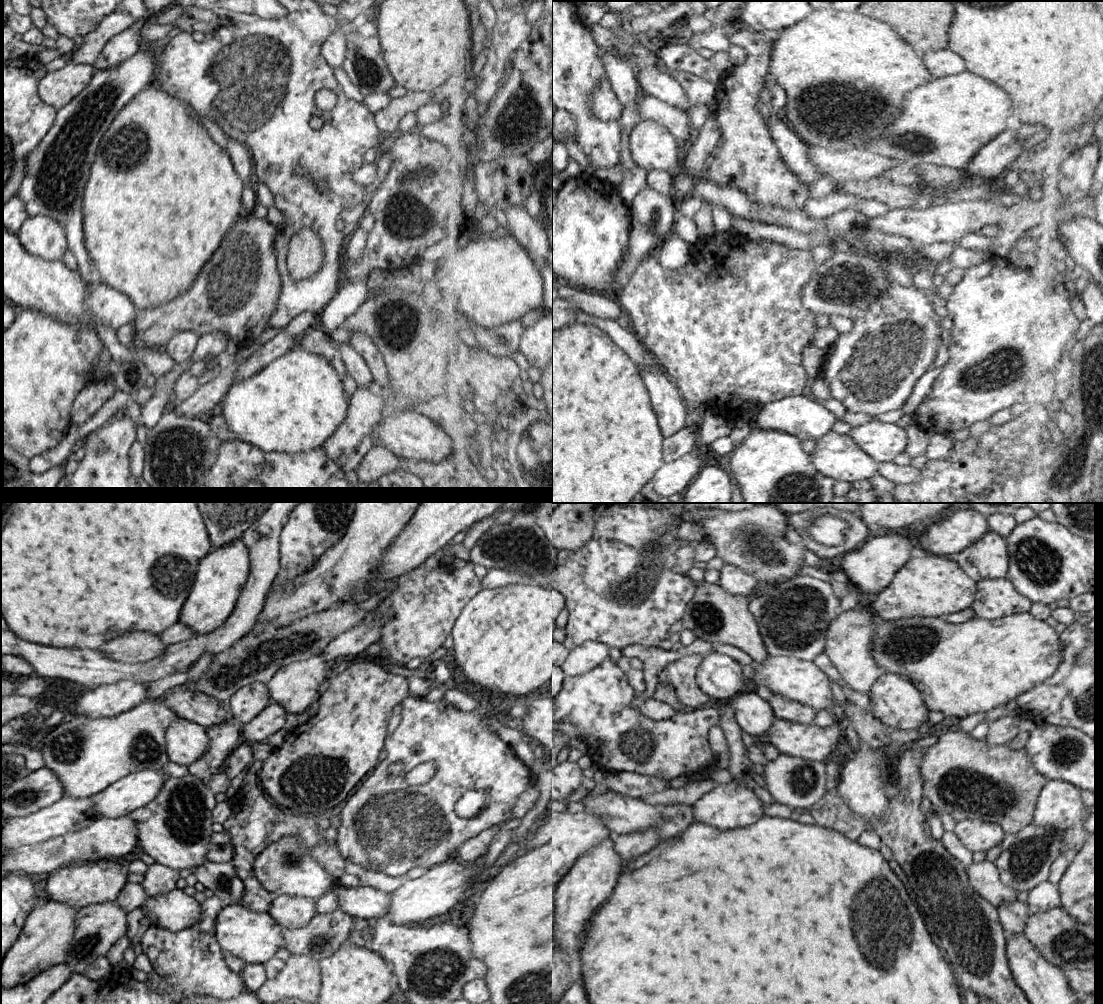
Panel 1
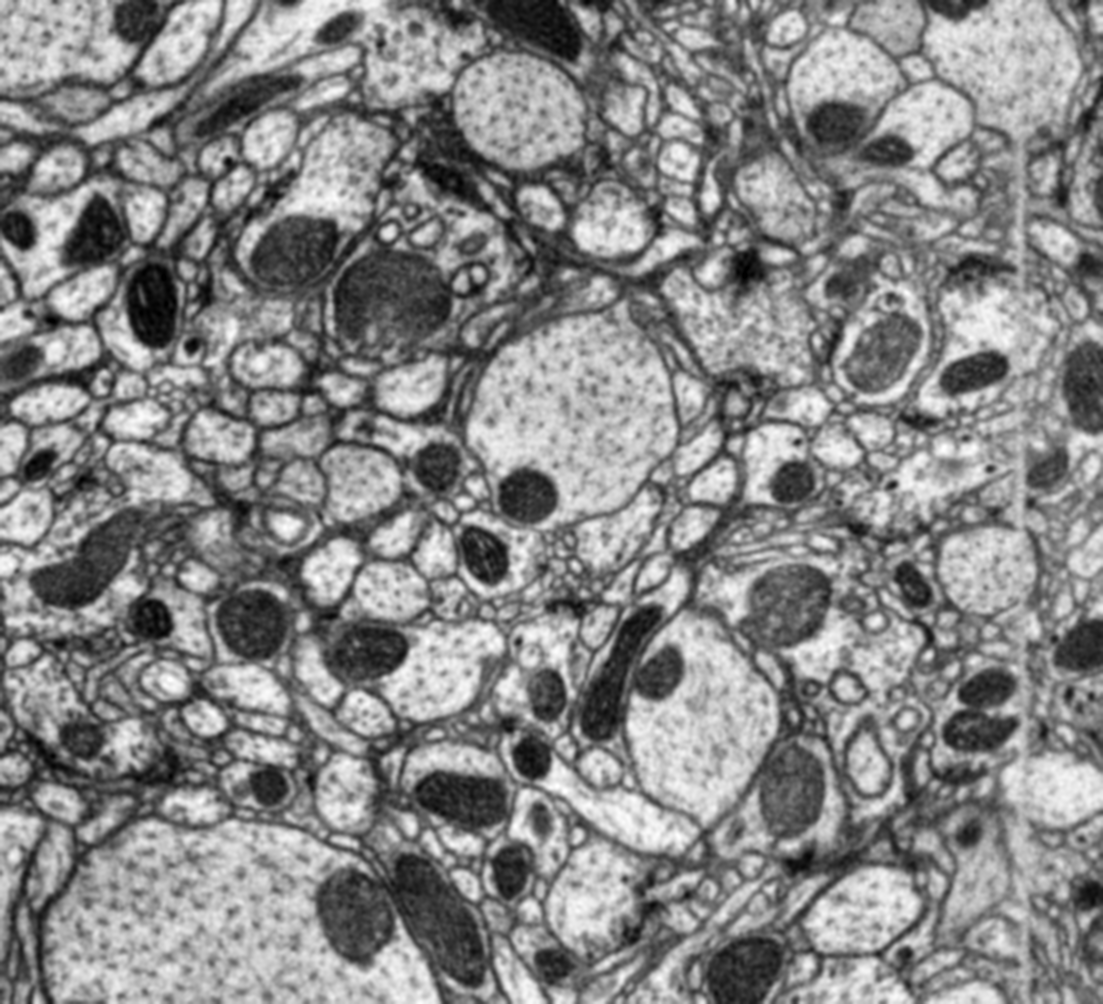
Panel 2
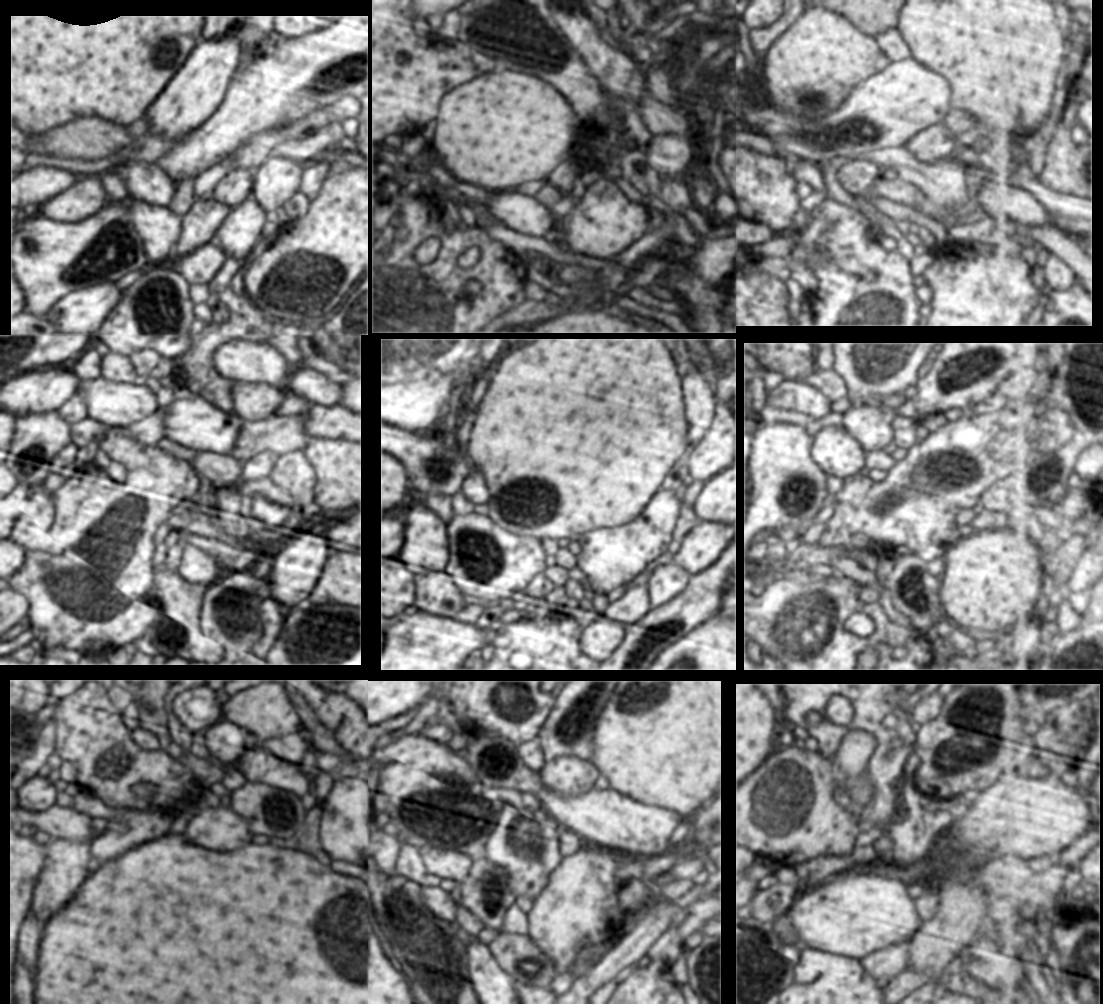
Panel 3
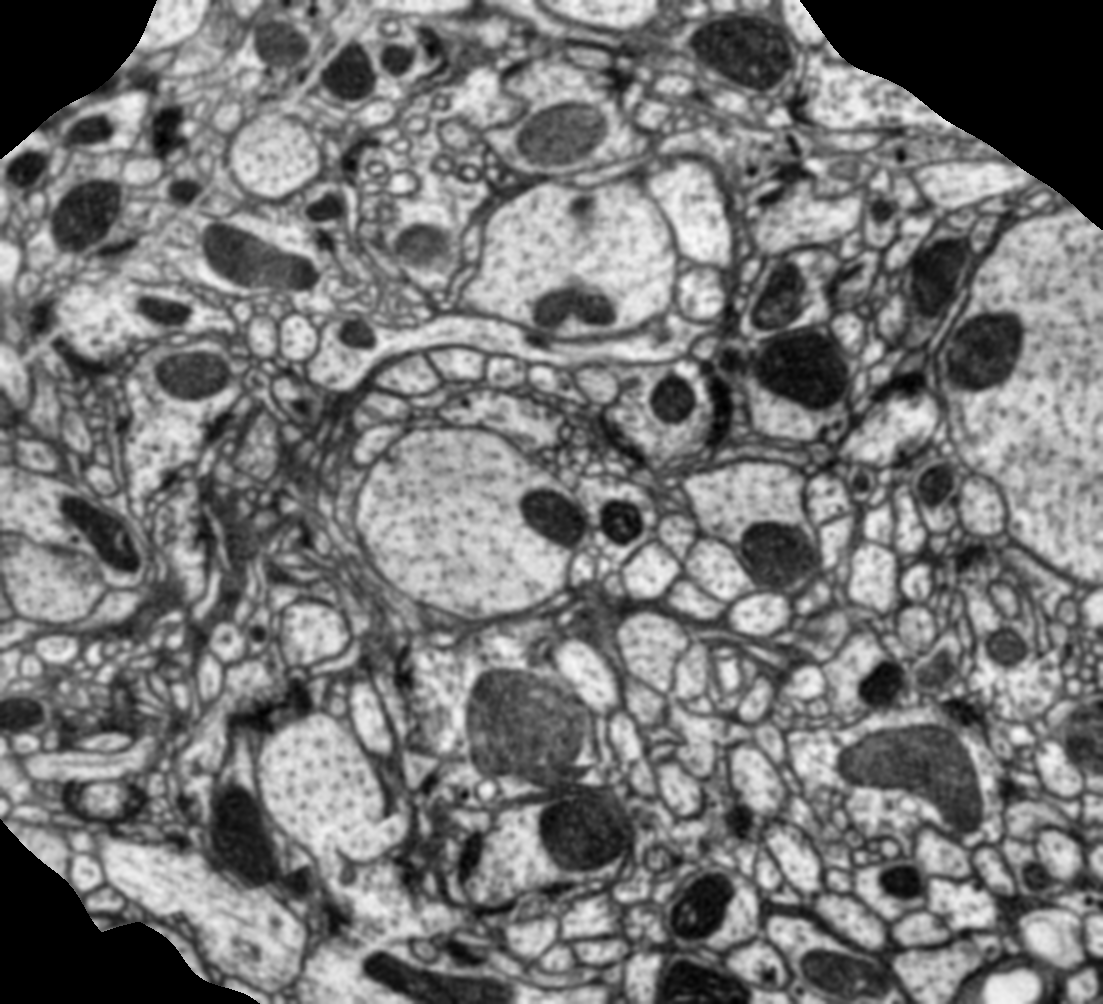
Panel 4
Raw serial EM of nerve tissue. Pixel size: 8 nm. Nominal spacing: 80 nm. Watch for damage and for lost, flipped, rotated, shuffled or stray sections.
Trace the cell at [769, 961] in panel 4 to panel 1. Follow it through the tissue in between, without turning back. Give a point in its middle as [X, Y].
[131, 794]

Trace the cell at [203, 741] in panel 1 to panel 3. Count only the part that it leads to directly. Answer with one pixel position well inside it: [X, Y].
[161, 228]

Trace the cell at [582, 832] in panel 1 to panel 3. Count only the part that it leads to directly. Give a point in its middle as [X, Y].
[19, 861]

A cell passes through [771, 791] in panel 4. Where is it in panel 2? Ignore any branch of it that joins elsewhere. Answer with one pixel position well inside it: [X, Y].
[209, 436]

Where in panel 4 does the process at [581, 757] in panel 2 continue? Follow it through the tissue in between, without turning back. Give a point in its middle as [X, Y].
[700, 292]

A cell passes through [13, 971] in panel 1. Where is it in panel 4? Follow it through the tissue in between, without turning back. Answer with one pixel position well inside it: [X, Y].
[923, 927]

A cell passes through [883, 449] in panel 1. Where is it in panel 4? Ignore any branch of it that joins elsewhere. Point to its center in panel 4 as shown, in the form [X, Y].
[261, 336]

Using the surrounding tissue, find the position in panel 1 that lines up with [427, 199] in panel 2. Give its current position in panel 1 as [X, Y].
[431, 735]

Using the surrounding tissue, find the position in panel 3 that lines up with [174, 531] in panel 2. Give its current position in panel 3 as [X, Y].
[173, 524]

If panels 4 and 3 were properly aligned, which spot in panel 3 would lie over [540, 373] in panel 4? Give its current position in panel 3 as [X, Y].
[641, 606]

